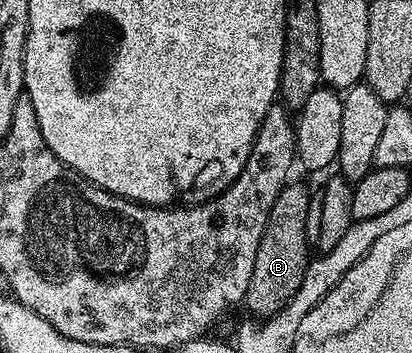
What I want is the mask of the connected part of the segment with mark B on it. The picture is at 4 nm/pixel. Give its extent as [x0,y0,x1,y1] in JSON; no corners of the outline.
[244,181,311,320]

